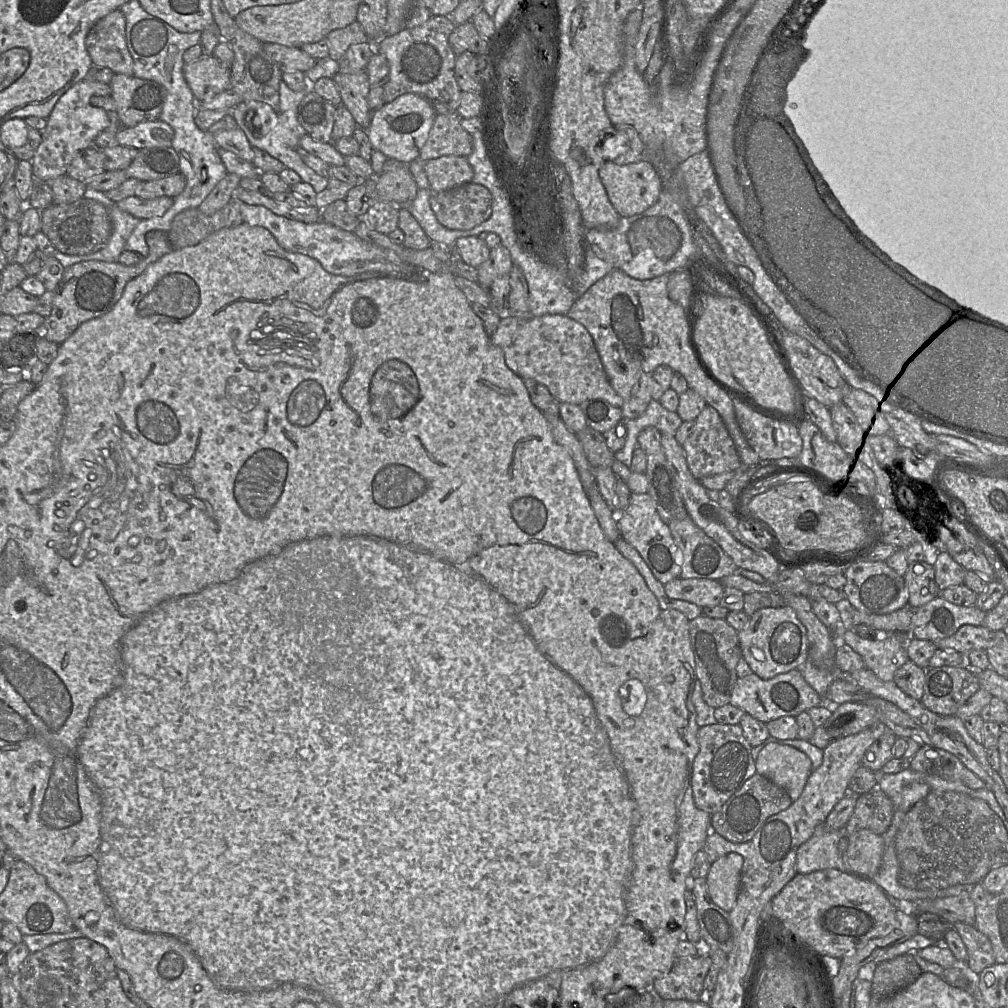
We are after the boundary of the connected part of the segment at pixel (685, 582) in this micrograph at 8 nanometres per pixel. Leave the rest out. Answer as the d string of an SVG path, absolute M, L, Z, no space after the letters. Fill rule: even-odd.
M676 578L664 585L666 595L672 599L691 602L700 608L720 605L724 587L718 580Z

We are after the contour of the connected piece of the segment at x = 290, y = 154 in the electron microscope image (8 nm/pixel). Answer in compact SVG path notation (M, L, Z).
M281 81L279 88L279 111L275 111L264 102L244 101L234 107L231 114L253 148L267 152L270 156L279 160L285 168L296 172L300 176L301 182L310 184L318 194L328 186L329 177L318 175L302 161L298 153L300 140L307 134L298 122L298 106L309 92L313 92L313 83L307 83L305 90L296 92L291 90L284 81Z

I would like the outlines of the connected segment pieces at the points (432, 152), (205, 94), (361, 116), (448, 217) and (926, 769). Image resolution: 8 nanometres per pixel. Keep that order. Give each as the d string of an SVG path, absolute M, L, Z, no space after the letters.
M457 112L437 114L419 158L427 162L442 156L468 157L473 151L472 135L461 126Z
M202 54L186 63L183 74L198 104L213 99L231 87L231 66L214 55Z
M338 72L334 77L337 89L344 105L353 116L357 126L368 129L372 112L368 106L368 93L371 89L368 75L365 72Z
M470 182L452 190L431 193L430 206L444 227L470 230L490 218L492 196L485 186Z
M922 745L911 759L910 768L920 773L939 776L951 781L959 781L973 790L987 786L954 754L933 745Z

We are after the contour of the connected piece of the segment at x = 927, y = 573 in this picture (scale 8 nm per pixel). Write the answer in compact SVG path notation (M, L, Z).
M926 562L910 563L904 581L908 588L908 606L918 609L940 595L935 582L934 566Z

